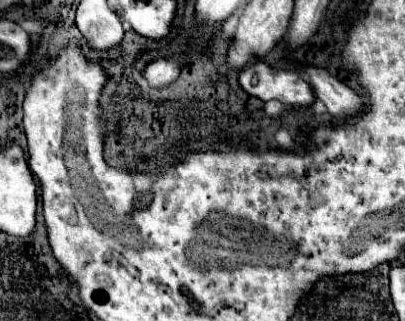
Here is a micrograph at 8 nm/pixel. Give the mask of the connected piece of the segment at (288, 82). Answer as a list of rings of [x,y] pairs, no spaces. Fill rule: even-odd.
[[[256,62],[252,66],[246,66],[238,72],[238,82],[242,86],[244,92],[248,92],[250,96],[256,96],[260,100],[280,100],[282,104],[290,104],[290,106],[308,106],[314,102],[314,94],[310,84],[294,70],[274,70],[270,64],[264,62]],[[258,74],[258,84],[252,84],[252,76]]]

